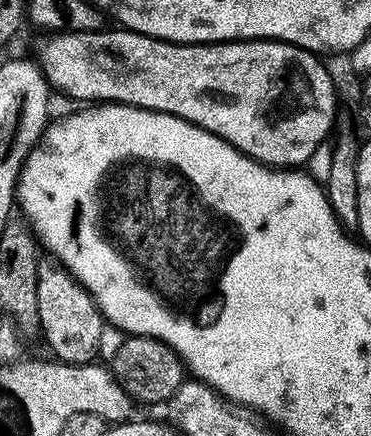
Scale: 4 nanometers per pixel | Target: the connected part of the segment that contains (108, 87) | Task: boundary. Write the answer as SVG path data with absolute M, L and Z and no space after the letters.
M104 28L93 32L81 32L80 30L64 30L43 36L35 46L34 61L43 69L48 83L56 91L68 94L71 98L80 98L83 104L102 104L104 102L120 102L126 106L140 106L146 110L156 110L177 116L181 120L191 122L203 130L216 134L221 140L225 140L233 148L240 150L245 156L249 156L254 162L272 168L299 168L307 164L317 151L319 145L328 141L332 133L331 125L335 122L335 86L331 83L331 74L318 62L316 55L310 50L302 50L300 46L294 46L288 42L273 42L270 40L240 40L237 42L208 42L206 44L184 44L181 42L162 42L159 38L150 38L144 34L138 34L132 30L122 28Z

